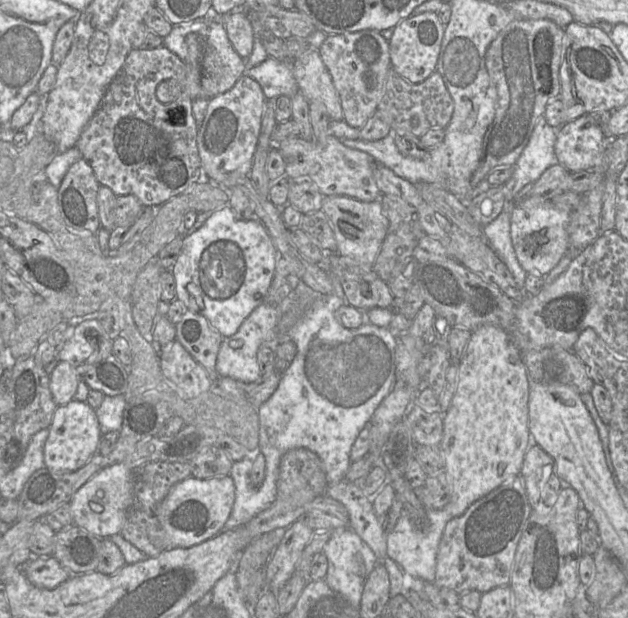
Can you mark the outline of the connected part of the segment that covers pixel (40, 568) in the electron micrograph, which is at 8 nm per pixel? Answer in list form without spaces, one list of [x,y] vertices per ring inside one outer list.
[[[32,556],[23,567],[23,572],[34,586],[47,590],[55,589],[71,577],[54,556]]]

